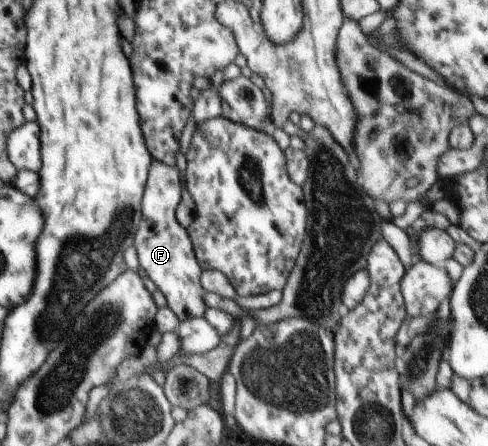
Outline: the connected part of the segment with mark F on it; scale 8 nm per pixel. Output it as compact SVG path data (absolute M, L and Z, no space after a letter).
M158 160L151 161L147 184L141 201L142 221L138 226L134 243L139 265L155 283L170 308L180 321L205 315L205 289L201 284L202 268L194 253L187 229L176 220L175 211L182 199L183 173L176 166Z

